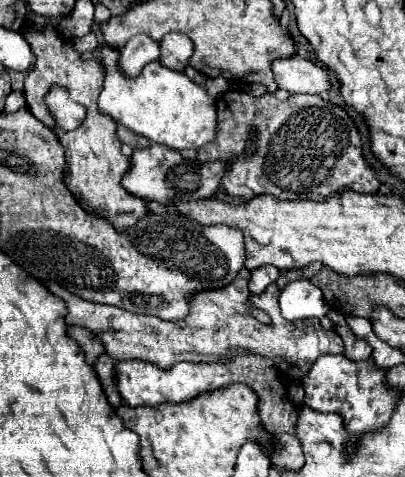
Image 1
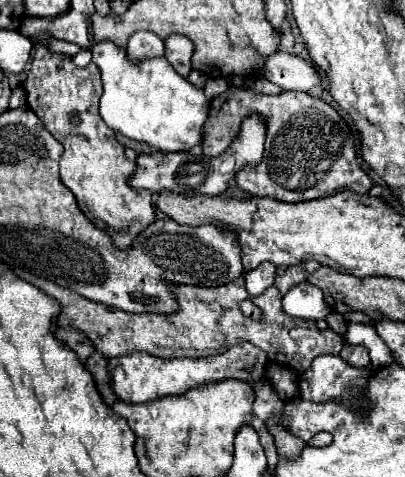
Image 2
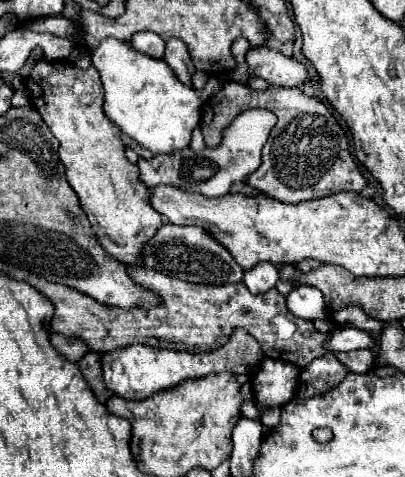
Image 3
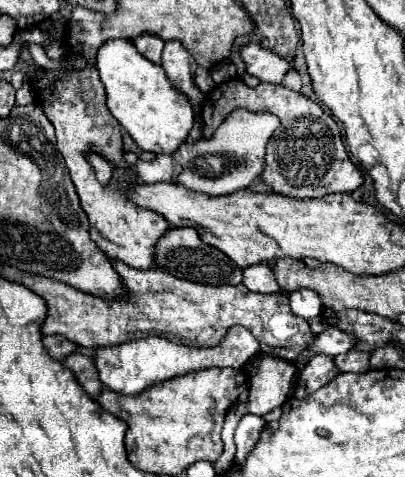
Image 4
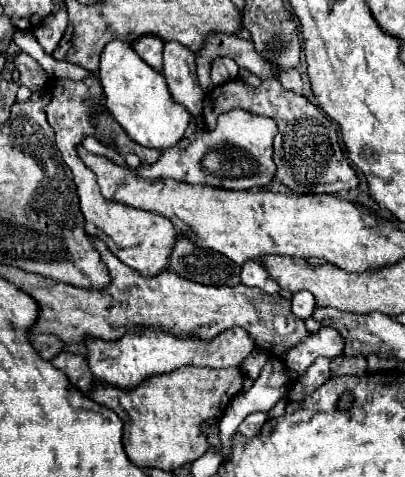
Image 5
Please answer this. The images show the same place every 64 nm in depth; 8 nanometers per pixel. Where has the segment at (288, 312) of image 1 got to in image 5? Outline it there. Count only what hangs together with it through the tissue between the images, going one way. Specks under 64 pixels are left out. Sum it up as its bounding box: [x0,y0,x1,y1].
[292,290,316,320]

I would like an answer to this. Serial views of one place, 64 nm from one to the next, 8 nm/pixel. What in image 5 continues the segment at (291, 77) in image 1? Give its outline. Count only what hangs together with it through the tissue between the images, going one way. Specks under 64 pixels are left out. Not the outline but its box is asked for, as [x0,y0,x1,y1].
[196,34,278,92]

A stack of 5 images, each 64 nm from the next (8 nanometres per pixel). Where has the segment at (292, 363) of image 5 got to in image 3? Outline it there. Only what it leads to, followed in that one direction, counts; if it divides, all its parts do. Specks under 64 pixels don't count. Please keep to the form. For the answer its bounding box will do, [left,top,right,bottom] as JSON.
[326,326,380,356]

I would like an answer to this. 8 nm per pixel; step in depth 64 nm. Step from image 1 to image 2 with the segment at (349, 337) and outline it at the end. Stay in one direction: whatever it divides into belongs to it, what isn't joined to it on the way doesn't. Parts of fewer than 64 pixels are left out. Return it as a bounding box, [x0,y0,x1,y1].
[326,312,370,368]

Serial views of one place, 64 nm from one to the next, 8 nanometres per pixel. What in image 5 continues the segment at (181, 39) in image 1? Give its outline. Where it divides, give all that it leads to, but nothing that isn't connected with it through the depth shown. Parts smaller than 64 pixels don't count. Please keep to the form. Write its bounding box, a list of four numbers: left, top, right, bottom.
[162,42,204,116]

